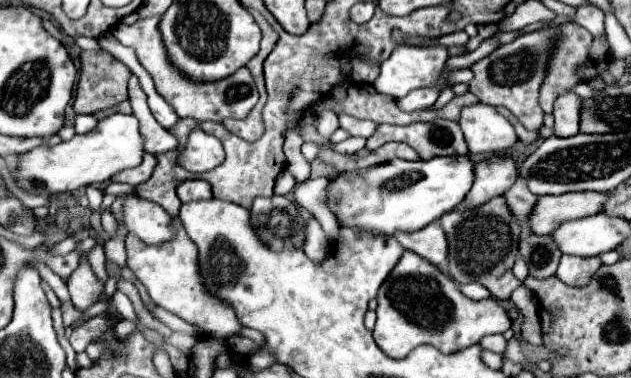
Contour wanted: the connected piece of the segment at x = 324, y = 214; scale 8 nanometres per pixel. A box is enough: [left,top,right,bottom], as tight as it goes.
[294,178,340,244]

